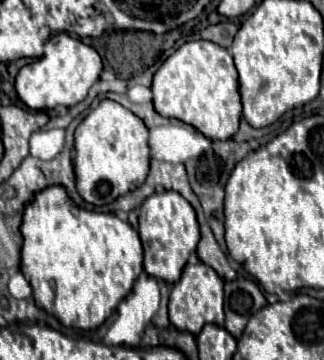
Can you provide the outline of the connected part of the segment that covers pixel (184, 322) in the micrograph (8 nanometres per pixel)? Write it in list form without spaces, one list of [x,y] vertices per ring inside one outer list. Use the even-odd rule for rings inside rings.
[[[205,263],[185,265],[181,279],[171,287],[169,319],[177,329],[191,331],[193,335],[197,335],[205,323],[223,325],[223,279],[213,267]]]

